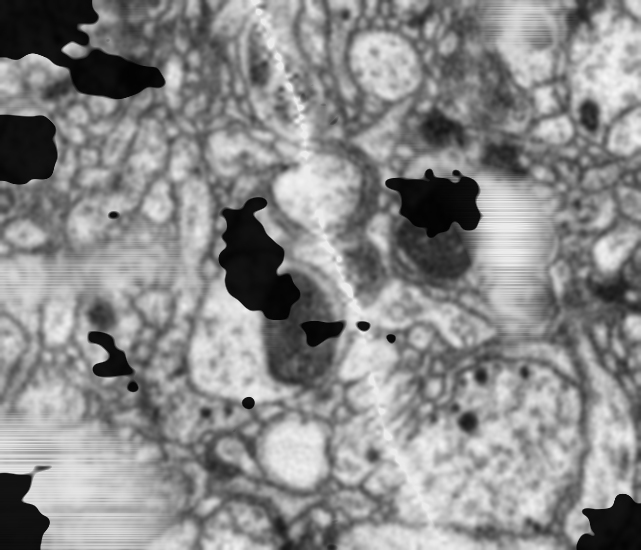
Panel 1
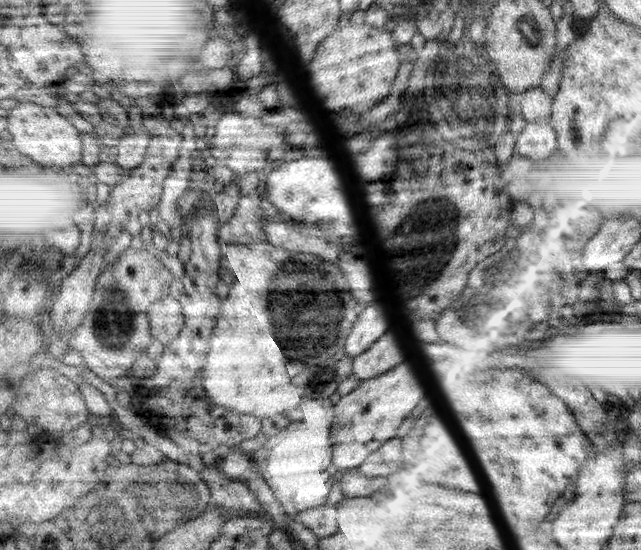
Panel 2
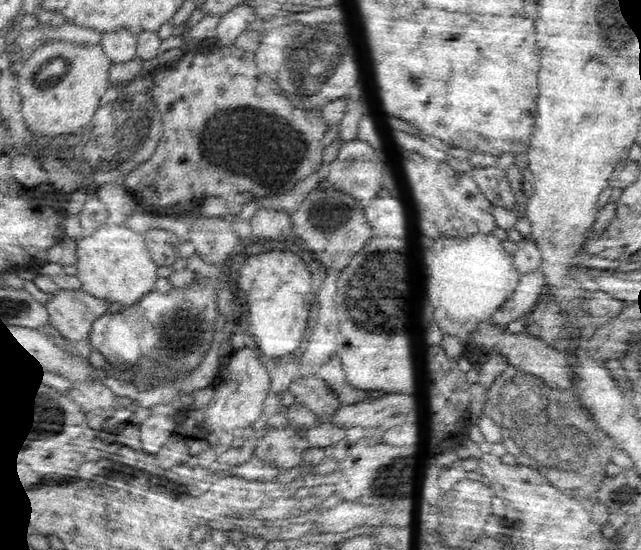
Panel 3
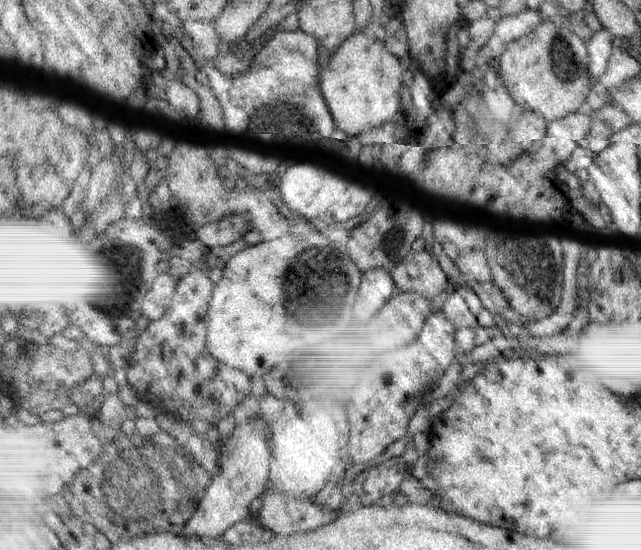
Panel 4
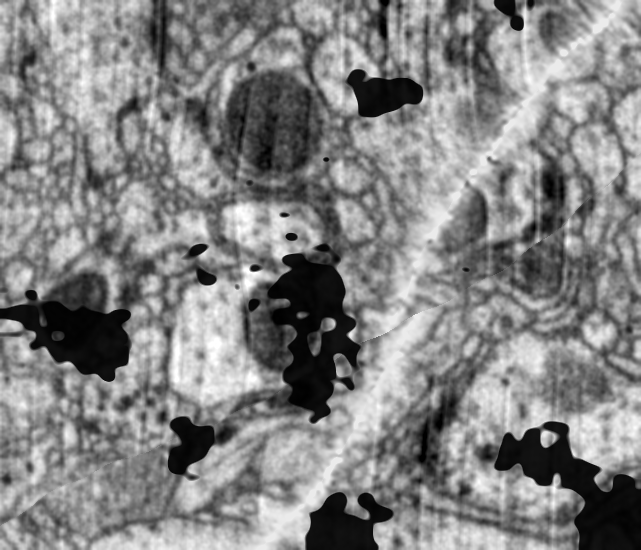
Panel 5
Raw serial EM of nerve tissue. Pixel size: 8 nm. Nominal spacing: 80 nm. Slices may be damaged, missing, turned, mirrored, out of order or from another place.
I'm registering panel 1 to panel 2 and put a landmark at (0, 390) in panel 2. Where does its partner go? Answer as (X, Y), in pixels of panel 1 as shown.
(0, 386)

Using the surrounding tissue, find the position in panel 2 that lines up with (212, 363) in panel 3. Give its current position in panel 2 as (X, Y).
(289, 114)

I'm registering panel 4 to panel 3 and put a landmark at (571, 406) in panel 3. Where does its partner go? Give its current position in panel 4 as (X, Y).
(159, 532)

